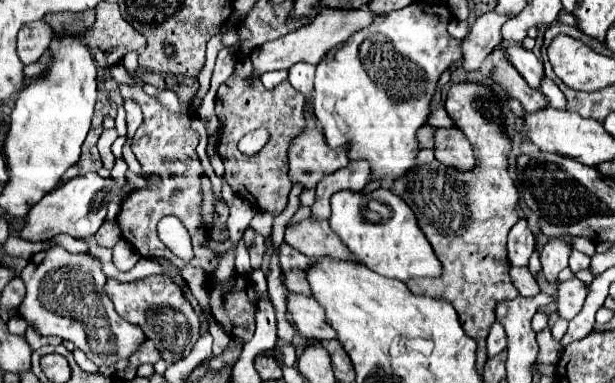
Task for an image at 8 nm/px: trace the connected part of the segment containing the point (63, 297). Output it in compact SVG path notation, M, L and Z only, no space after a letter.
M52 247L36 253L20 273L20 279L26 285L26 297L18 307L18 315L26 319L38 335L56 335L72 341L74 347L82 349L98 367L128 359L132 351L146 341L140 327L116 315L104 291L106 275L102 273L100 261L92 255L74 255L62 247Z

